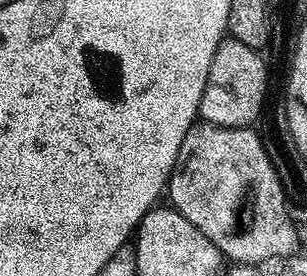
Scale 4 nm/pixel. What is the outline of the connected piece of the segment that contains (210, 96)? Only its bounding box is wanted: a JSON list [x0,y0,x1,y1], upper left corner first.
[199,38,266,127]

